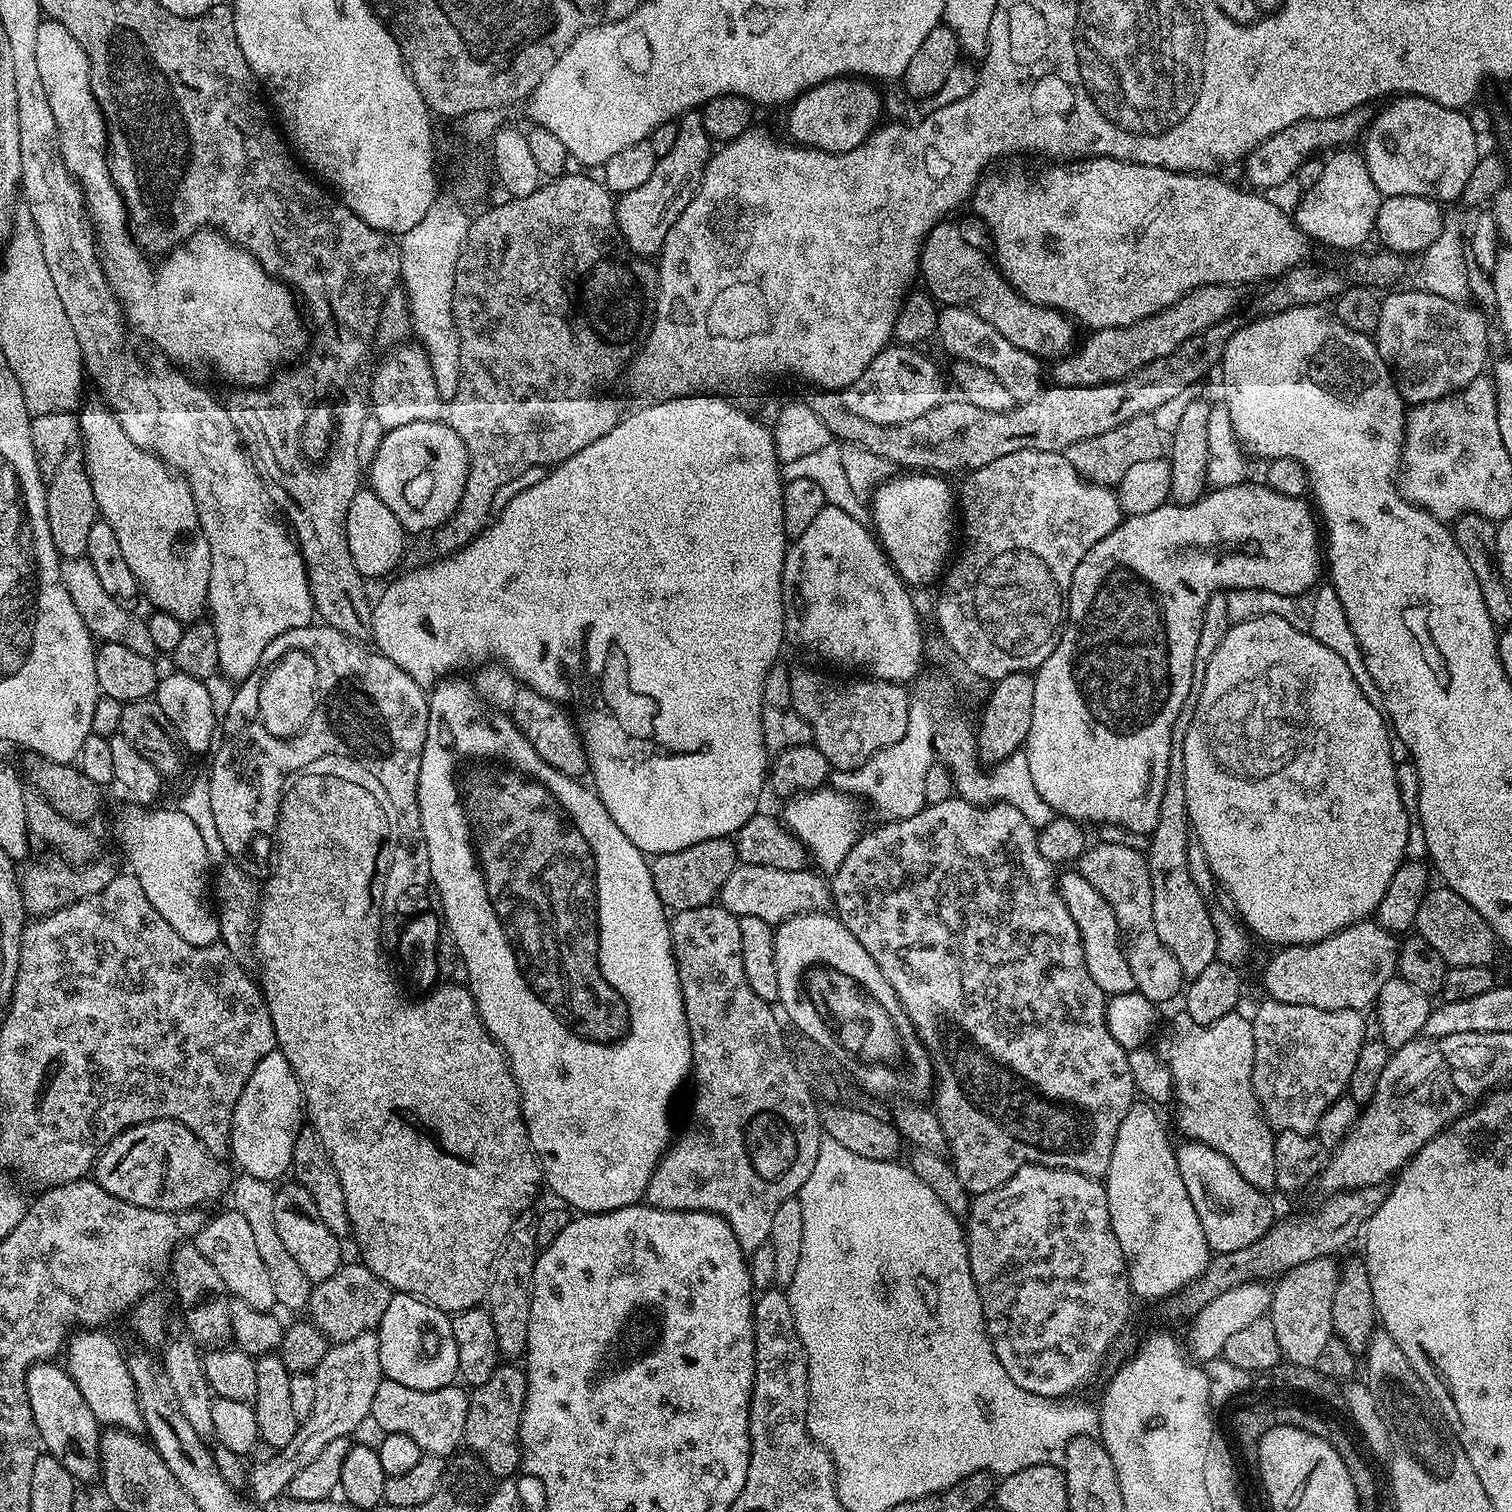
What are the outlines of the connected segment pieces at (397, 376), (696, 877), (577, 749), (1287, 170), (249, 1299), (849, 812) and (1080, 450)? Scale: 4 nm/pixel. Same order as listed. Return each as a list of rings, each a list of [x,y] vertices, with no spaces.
[[[405,342],[391,349],[372,376],[371,415],[382,422],[384,429],[410,426],[410,422],[440,420],[446,412],[446,402],[438,394],[438,382],[434,382],[434,370],[428,355],[416,342]]]
[[[726,836],[686,846],[686,850],[661,852],[653,855],[650,860],[654,890],[665,909],[673,913],[694,910],[703,904],[713,903],[719,897],[726,878],[730,878],[737,863],[735,843]]]
[[[520,686],[510,711],[510,718],[518,726],[518,730],[522,730],[522,734],[530,742],[530,746],[534,746],[536,753],[547,764],[554,766],[562,774],[577,778],[583,777],[583,772],[585,775],[589,771],[588,751],[584,748],[581,733],[578,731],[573,717],[561,705],[538,694],[533,688]]]
[[[1365,106],[1334,118],[1294,122],[1294,126],[1286,126],[1286,130],[1266,138],[1266,142],[1259,144],[1249,156],[1244,157],[1244,176],[1256,190],[1279,186],[1280,183],[1293,179],[1299,167],[1317,154],[1328,154],[1341,146],[1352,146],[1356,139],[1357,143],[1365,135],[1373,115],[1373,109]]]
[[[235,1210],[220,1212],[216,1217],[209,1219],[202,1231],[194,1238],[194,1243],[202,1258],[207,1258],[210,1266],[218,1270],[222,1282],[226,1282],[226,1290],[229,1297],[246,1302],[263,1312],[277,1307],[274,1298],[274,1285],[270,1283],[270,1273],[266,1271],[266,1265],[262,1257],[258,1255],[258,1245],[254,1243],[254,1233],[246,1218]]]
[[[836,786],[814,788],[810,792],[798,792],[787,801],[782,815],[782,823],[789,832],[793,832],[805,848],[811,859],[816,860],[815,867],[821,873],[832,874],[846,858],[861,835],[860,810],[856,806],[857,799]]]
[[[1151,416],[1130,418],[1130,422],[1122,422],[1122,426],[1114,426],[1114,430],[1106,430],[1106,434],[1098,434],[1094,438],[1082,438],[1082,442],[1074,442],[1066,453],[1070,466],[1084,480],[1093,484],[1115,486],[1122,482],[1122,474],[1135,466],[1137,462],[1159,460],[1165,455],[1166,440],[1154,426]]]

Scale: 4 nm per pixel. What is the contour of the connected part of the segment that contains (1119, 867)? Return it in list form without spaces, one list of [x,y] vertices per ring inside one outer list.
[[[1093,844],[1093,848],[1092,845],[1085,847],[1078,861],[1078,871],[1114,910],[1120,931],[1126,937],[1126,955],[1130,974],[1134,974],[1135,991],[1150,998],[1152,1004],[1163,1006],[1167,1000],[1181,995],[1186,981],[1178,958],[1162,946],[1162,938],[1158,938],[1158,930],[1154,930],[1152,887],[1145,853],[1132,844]]]

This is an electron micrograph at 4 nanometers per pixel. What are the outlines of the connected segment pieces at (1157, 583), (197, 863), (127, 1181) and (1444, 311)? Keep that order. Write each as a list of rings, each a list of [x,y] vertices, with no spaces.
[[[1264,482],[1252,483],[1217,488],[1203,495],[1196,504],[1180,506],[1166,502],[1160,508],[1150,510],[1150,514],[1121,519],[1116,529],[1106,534],[1106,538],[1102,538],[1102,542],[1093,546],[1082,562],[1078,562],[1078,570],[1074,570],[1068,591],[1064,631],[1060,633],[1054,654],[1050,654],[1050,658],[1046,658],[1046,662],[1042,662],[1042,666],[1034,672],[1034,718],[1030,718],[1030,734],[1022,749],[1030,766],[1030,778],[1034,778],[1034,790],[1038,790],[1053,813],[1068,816],[1077,822],[1089,820],[1095,826],[1115,824],[1117,828],[1124,828],[1137,837],[1147,837],[1152,833],[1154,826],[1158,826],[1158,810],[1162,806],[1166,786],[1174,718],[1178,718],[1178,710],[1182,710],[1182,702],[1186,702],[1186,694],[1190,694],[1194,650],[1198,646],[1198,630],[1202,626],[1202,614],[1208,599],[1214,592],[1234,588],[1265,588],[1283,596],[1302,596],[1317,587],[1321,579],[1319,576],[1322,576],[1322,536],[1309,501],[1295,500],[1297,497],[1292,494],[1274,492]]]
[[[140,806],[133,807],[133,812],[126,813],[117,822],[116,832],[120,835],[120,844],[124,847],[125,854],[128,855],[128,864],[132,867],[129,868],[131,875],[136,876],[138,882],[142,882],[142,890],[146,898],[150,898],[154,910],[158,910],[158,914],[162,914],[162,918],[166,918],[166,922],[170,922],[170,926],[174,926],[174,930],[178,930],[178,934],[186,938],[186,942],[205,948],[220,940],[220,921],[210,899],[208,844],[204,841],[207,839],[205,833],[200,832],[198,826],[190,822],[190,818],[186,818],[186,814],[182,814],[175,807],[159,808],[145,810]]]
[[[145,1120],[109,1142],[94,1165],[94,1179],[114,1198],[159,1212],[199,1209],[229,1191],[234,1179],[223,1159],[212,1156],[206,1146],[177,1120]]]
[[[1409,288],[1394,290],[1382,299],[1378,326],[1374,333],[1376,349],[1392,371],[1396,389],[1407,405],[1415,406],[1440,400],[1459,392],[1461,388],[1483,375],[1488,364],[1488,324],[1485,313],[1463,303],[1447,300],[1434,293]]]

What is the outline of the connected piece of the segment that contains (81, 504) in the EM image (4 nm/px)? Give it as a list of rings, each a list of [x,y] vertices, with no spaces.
[[[74,450],[66,454],[62,466],[46,484],[46,514],[50,522],[50,538],[54,538],[56,551],[64,560],[79,560],[88,551],[90,526],[98,519],[92,480],[88,476],[88,465],[83,451]]]

